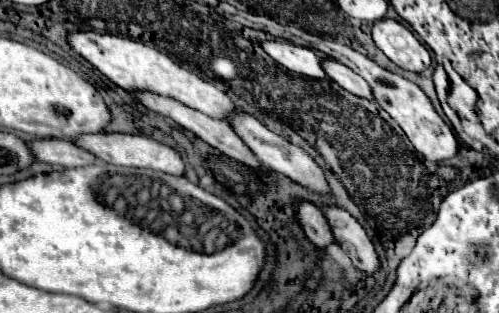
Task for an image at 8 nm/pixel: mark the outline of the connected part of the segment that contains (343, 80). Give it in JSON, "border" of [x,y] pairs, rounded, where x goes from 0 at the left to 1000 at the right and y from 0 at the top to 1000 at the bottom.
{"border":[[[647,182],[647,214],[655,220],[655,240],[659,240],[679,278],[695,284],[695,291],[707,297],[707,304],[743,316],[743,284],[739,284],[739,272],[735,272],[731,252],[723,252],[711,227],[703,227],[703,220],[691,214],[687,201],[679,201],[679,195],[671,195],[671,188],[659,188],[659,182]]]}

